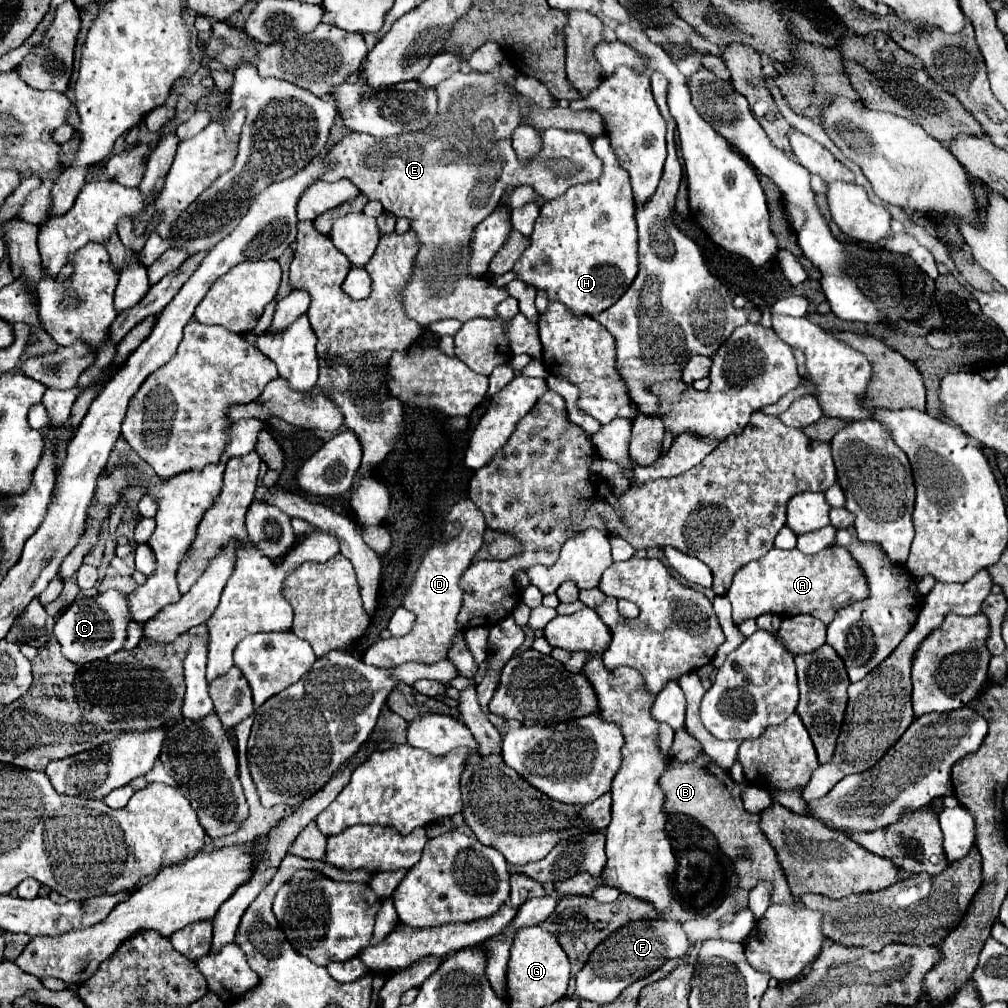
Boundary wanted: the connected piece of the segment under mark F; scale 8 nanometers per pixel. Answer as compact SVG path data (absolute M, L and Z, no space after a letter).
M656 918L628 922L628 926L620 926L620 930L614 930L614 934L610 934L608 940L600 942L600 946L596 946L596 950L590 954L584 968L576 974L574 998L590 1000L600 1006L612 1004L632 982L646 978L668 960L678 960L686 956L690 944L692 942L678 920Z

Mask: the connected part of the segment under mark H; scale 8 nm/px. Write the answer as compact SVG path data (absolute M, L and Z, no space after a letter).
M606 134L596 138L596 142L592 142L592 148L594 154L604 164L600 178L596 182L576 184L568 188L564 196L546 200L540 206L540 216L536 218L534 232L530 236L530 246L524 250L524 254L516 260L512 268L516 280L522 280L534 288L544 290L550 300L562 302L574 314L584 314L584 316L604 312L608 306L618 302L638 274L638 234L634 220L636 204L632 200L628 172L616 160Z

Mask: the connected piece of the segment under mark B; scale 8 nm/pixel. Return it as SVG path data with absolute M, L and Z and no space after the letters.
M700 754L692 762L668 762L668 770L660 778L660 788L664 790L664 812L666 814L686 814L700 824L704 824L718 840L720 850L734 862L738 884L746 890L756 886L758 878L770 880L774 884L772 902L790 902L792 894L776 860L774 848L768 844L766 836L758 828L760 816L752 814L742 804L744 784L736 782L728 770L716 766L712 758Z

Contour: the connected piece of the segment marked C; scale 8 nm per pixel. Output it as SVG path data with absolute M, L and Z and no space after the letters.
M108 590L96 596L80 598L54 624L54 636L62 648L62 654L74 664L86 664L100 658L108 658L120 650L126 642L126 624L130 622L126 610L126 598L118 590Z

